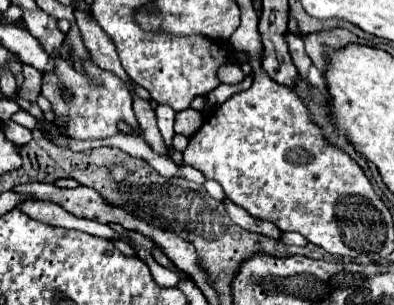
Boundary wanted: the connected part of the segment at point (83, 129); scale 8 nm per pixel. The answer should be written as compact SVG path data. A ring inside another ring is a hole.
M72 22L70 34L66 36L66 44L72 46L72 56L76 60L84 62L86 74L78 74L68 64L68 60L50 56L56 62L56 74L44 74L42 96L46 96L52 102L52 110L56 110L56 114L60 114L60 118L64 118L68 122L68 132L72 134L72 138L76 138L76 140L108 138L118 132L116 130L118 120L126 120L126 122L132 122L132 126L136 126L138 122L132 114L132 96L130 96L128 88L124 86L124 82L118 82L116 76L100 70L98 66L94 66L94 62L90 62L90 56L88 56L86 48L82 46L80 32L76 32L74 22Z

